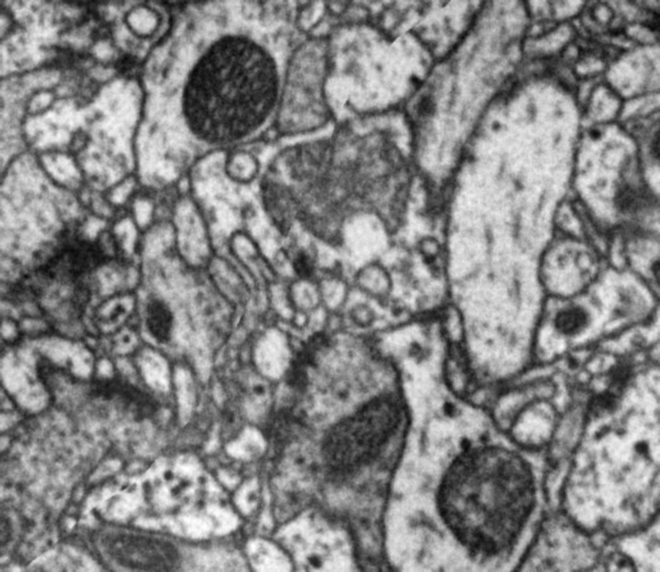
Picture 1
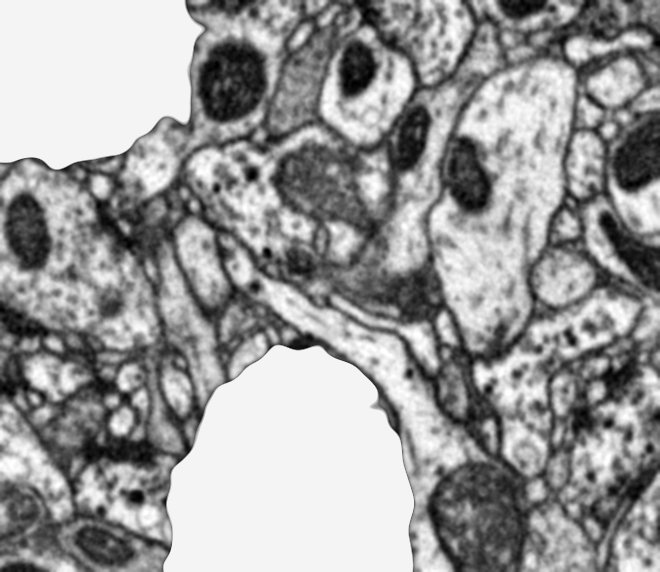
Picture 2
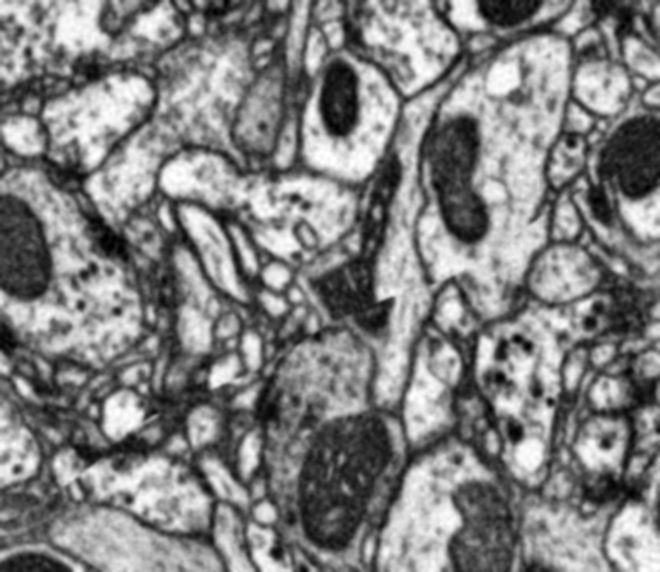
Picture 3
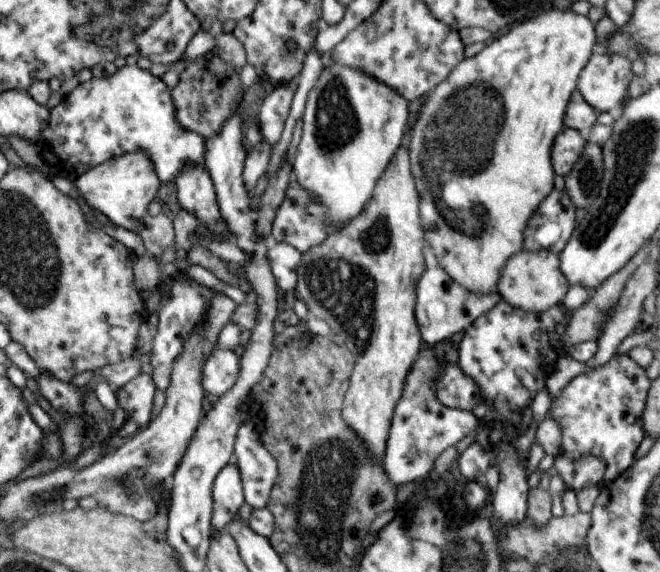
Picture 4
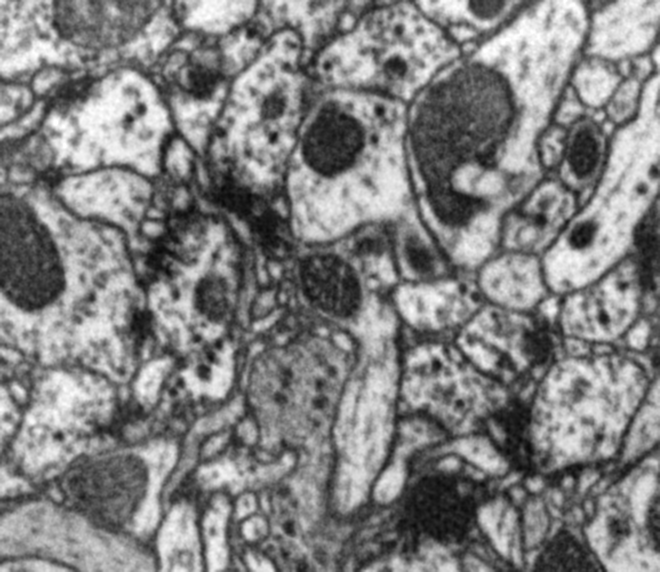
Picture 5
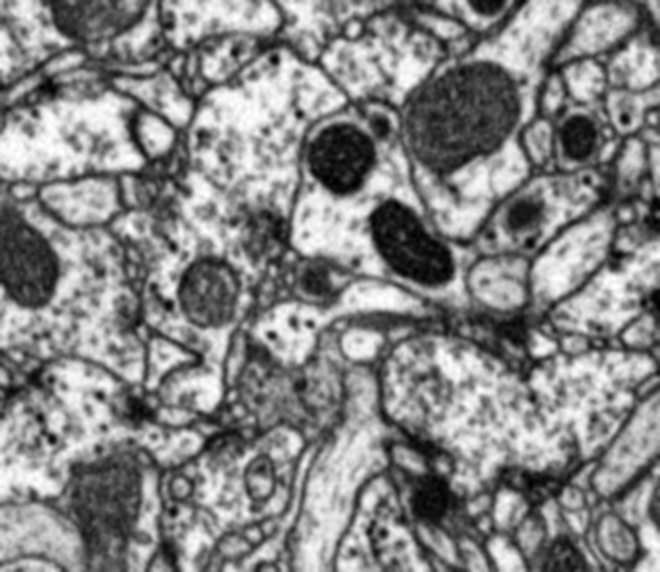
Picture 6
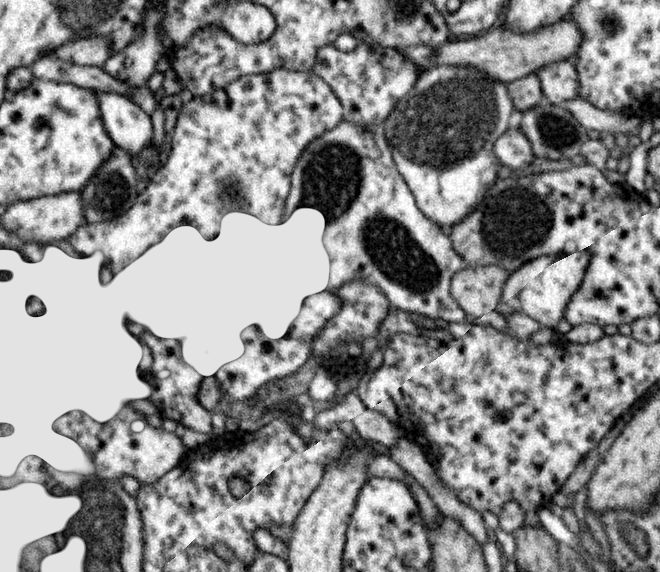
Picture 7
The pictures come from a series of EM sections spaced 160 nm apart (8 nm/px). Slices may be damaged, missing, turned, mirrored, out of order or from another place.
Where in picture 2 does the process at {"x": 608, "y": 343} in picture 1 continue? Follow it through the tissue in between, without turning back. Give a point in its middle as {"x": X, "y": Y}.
{"x": 655, "y": 322}

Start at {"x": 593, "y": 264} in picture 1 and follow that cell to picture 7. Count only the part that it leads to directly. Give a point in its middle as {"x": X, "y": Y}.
{"x": 478, "y": 289}

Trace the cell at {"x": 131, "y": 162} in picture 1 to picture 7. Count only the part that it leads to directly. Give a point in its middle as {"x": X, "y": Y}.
{"x": 50, "y": 140}

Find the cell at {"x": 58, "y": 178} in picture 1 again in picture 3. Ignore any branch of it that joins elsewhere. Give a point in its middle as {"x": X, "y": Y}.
{"x": 24, "y": 136}

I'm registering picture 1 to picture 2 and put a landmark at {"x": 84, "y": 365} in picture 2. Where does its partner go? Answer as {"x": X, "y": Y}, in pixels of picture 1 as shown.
{"x": 78, "y": 374}

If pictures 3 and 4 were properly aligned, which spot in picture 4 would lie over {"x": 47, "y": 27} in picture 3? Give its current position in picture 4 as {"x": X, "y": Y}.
{"x": 56, "y": 22}

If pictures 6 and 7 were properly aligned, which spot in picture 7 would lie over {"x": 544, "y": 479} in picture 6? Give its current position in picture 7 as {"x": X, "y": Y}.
{"x": 555, "y": 472}

